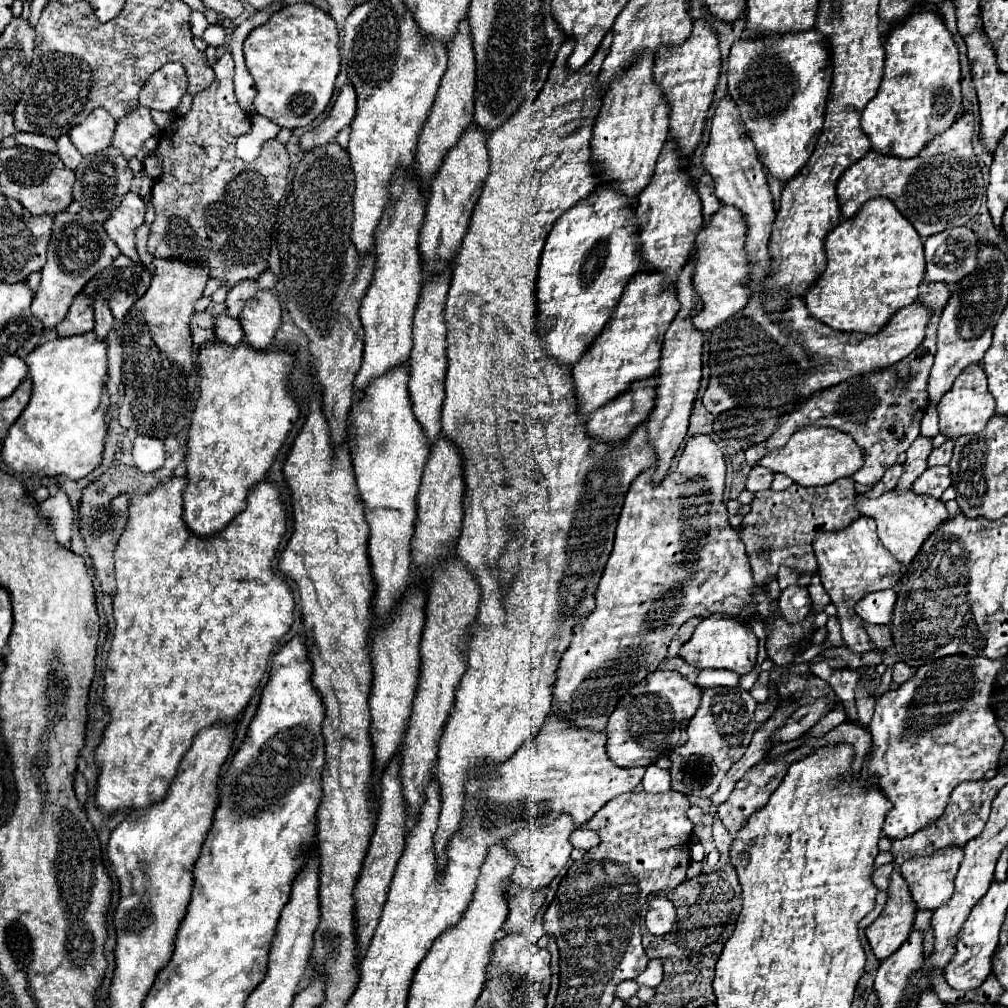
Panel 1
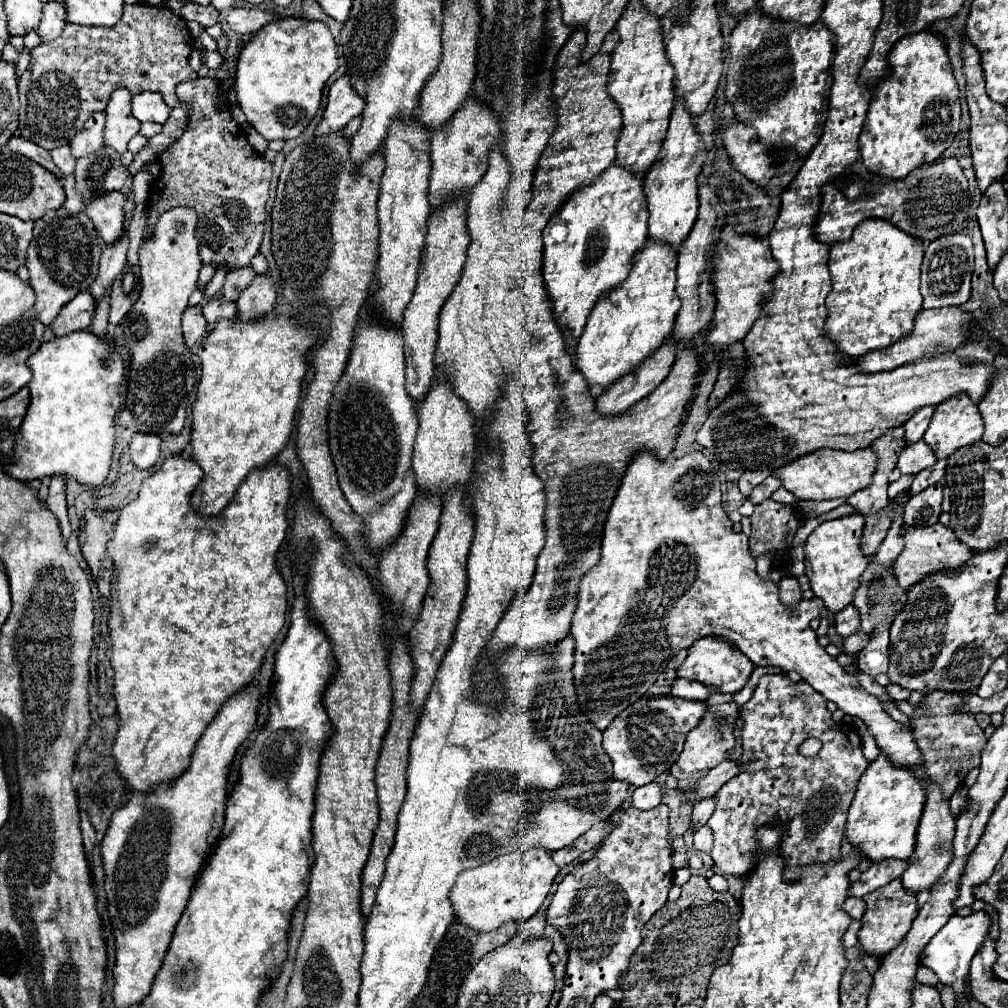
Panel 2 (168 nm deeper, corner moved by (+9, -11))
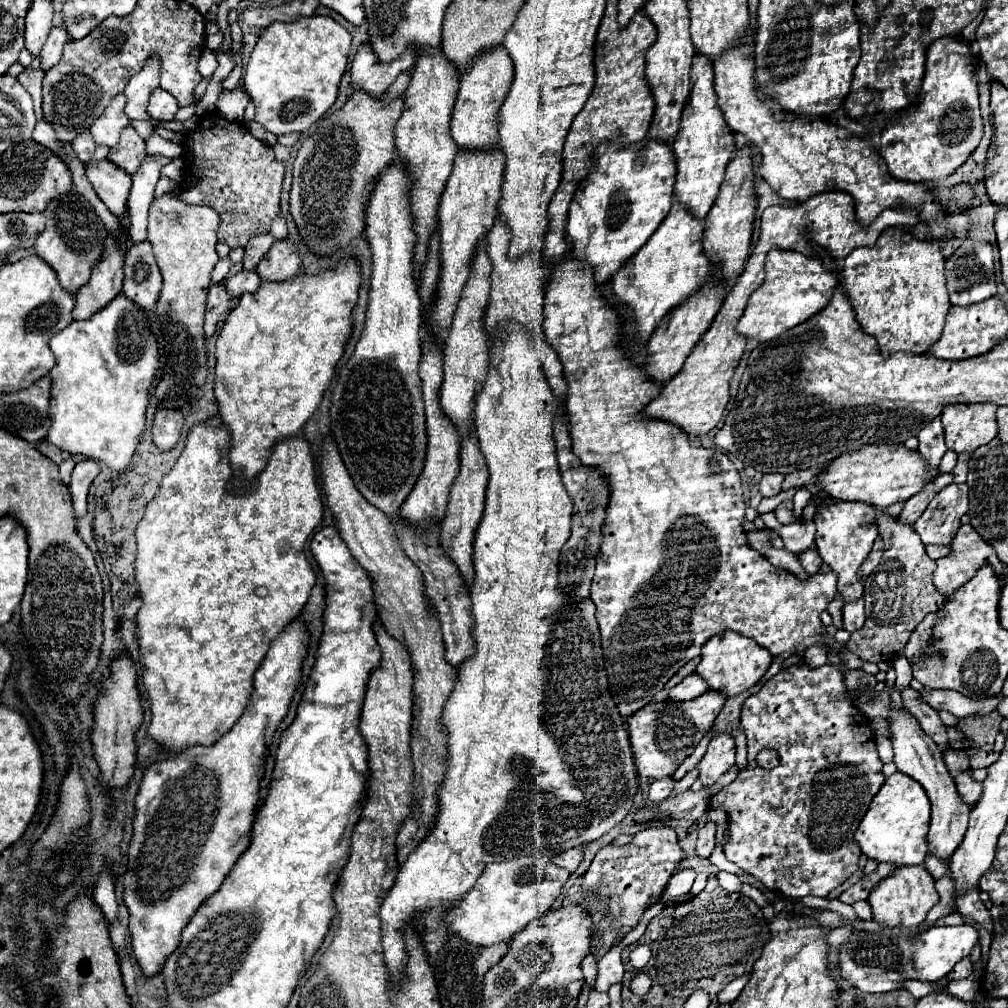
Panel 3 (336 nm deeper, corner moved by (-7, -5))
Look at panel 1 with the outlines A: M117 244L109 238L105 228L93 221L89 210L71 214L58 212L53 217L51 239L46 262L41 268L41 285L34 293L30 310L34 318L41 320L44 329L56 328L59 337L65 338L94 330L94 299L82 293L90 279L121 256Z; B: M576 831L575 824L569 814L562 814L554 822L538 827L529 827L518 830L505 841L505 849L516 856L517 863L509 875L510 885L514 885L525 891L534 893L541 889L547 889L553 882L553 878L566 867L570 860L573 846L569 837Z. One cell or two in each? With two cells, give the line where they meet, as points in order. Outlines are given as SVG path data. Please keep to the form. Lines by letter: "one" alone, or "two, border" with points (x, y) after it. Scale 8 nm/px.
A: two, border (81, 293), (72, 300), (63, 319), (54, 327)
B: one

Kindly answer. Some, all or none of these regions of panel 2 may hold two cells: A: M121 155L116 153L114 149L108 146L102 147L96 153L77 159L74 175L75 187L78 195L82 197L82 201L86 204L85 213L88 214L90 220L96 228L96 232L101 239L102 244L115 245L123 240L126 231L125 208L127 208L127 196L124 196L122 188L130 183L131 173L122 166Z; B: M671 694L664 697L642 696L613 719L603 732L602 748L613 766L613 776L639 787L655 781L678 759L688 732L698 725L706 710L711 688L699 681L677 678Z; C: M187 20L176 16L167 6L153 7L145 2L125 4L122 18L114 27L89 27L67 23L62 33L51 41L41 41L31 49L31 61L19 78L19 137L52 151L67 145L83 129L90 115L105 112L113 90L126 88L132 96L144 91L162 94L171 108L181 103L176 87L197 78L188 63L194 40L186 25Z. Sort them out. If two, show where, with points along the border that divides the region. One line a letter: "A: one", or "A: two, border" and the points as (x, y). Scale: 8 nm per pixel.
A: two, border (119, 192), (110, 191), (86, 204)
B: two, border (670, 694), (682, 698), (701, 700), (705, 703)
C: one

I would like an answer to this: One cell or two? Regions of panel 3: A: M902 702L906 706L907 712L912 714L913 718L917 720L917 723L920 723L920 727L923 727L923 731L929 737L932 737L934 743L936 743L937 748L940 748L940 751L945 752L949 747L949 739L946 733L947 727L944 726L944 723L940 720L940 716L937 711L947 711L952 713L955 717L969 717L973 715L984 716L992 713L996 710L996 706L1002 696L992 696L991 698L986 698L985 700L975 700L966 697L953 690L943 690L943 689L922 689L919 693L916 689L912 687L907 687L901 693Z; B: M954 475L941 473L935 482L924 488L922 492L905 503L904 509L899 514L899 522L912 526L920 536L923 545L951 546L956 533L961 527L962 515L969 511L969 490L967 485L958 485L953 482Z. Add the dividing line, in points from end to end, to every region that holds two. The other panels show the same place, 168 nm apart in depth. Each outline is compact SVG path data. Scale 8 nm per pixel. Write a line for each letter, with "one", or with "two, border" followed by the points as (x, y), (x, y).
A: two, border (918, 693), (917, 696), (922, 701), (937, 710)
B: two, border (952, 482), (944, 486), (929, 501), (912, 525)

